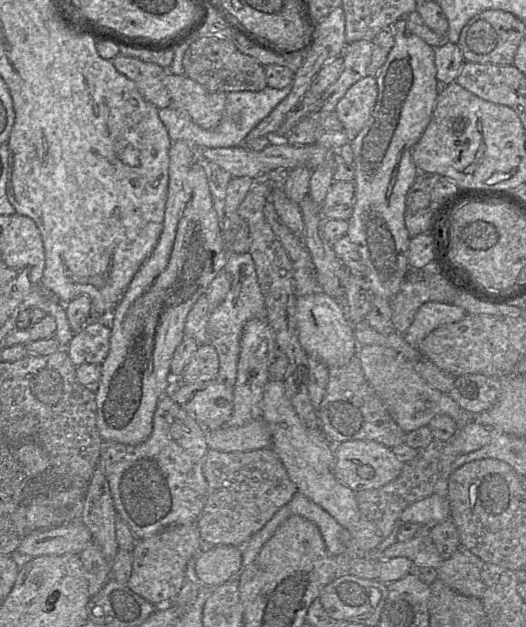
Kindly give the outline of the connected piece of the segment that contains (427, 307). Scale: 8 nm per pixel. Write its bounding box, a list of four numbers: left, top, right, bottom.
[404,302,467,348]

